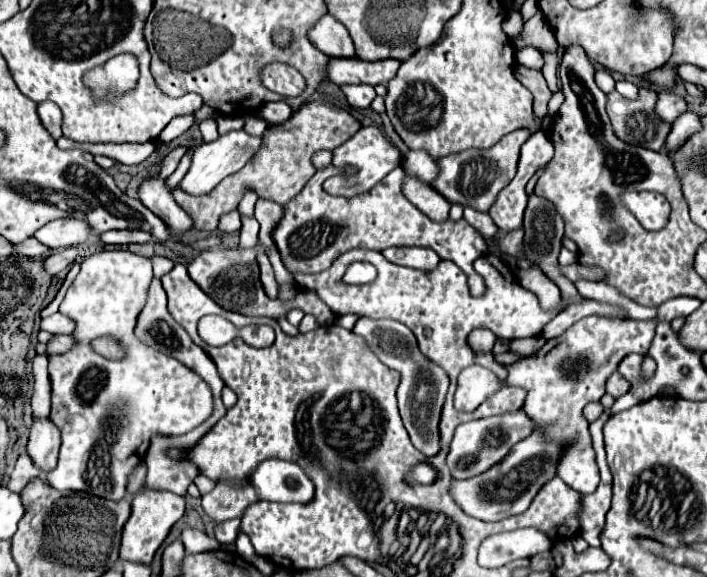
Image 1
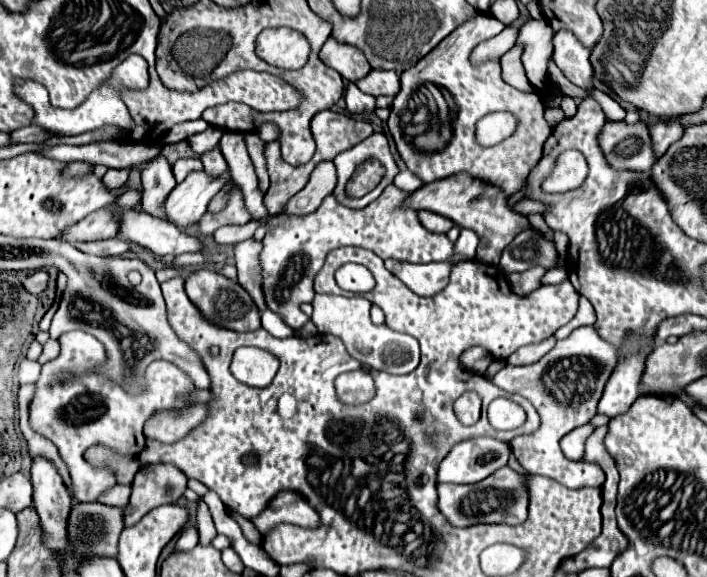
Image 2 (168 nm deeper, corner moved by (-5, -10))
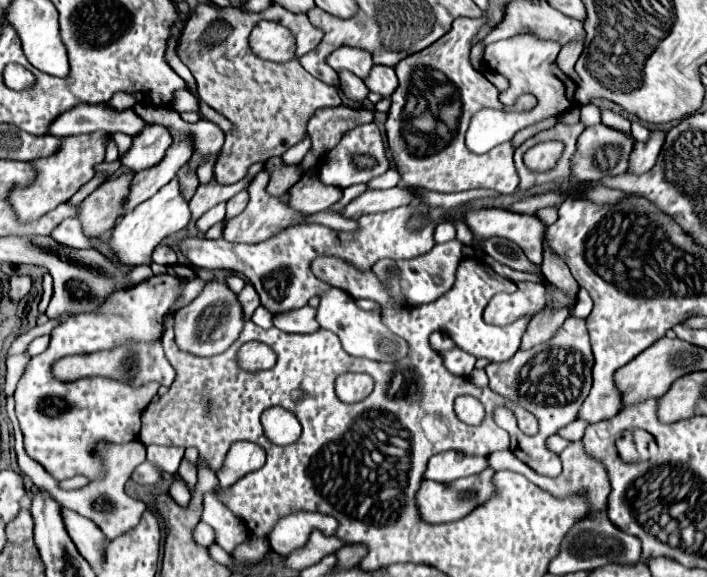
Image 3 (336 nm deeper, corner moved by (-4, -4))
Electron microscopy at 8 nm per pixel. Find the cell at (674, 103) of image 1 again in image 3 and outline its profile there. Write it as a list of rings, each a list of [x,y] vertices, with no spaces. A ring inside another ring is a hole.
[[[653,130],[647,142],[635,144],[635,152],[631,152],[631,172],[647,172],[655,166],[655,160],[665,142],[663,130]]]

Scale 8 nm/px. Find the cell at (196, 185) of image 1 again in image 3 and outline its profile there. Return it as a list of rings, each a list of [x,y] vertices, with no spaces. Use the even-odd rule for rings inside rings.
[[[173,178],[151,200],[139,204],[139,208],[135,208],[133,214],[129,212],[127,216],[123,216],[117,222],[117,226],[113,228],[109,244],[111,244],[113,252],[119,256],[119,260],[123,264],[139,266],[139,264],[151,262],[151,252],[155,250],[155,246],[161,244],[161,240],[165,240],[167,236],[171,236],[171,234],[175,234],[175,232],[179,232],[183,228],[187,228],[189,222],[191,222],[189,202],[181,194],[181,184],[177,182],[177,178]]]

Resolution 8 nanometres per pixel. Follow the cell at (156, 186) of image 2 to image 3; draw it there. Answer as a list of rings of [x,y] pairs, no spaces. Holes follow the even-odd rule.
[[[147,124],[147,128],[143,128],[143,132],[133,138],[133,146],[129,148],[129,152],[121,156],[121,164],[133,172],[153,168],[165,158],[165,152],[171,144],[173,140],[167,128]]]

